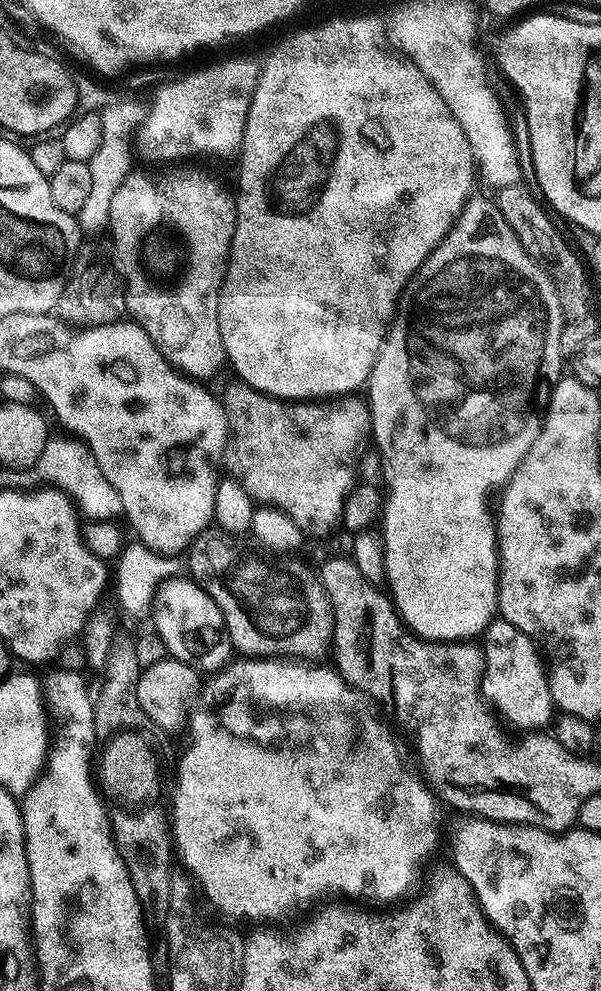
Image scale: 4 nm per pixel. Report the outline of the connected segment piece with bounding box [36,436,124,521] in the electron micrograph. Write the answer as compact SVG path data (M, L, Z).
M52 436L48 439L42 458L39 459L36 467L37 474L39 473L43 479L42 482L70 497L77 511L89 521L119 519L124 509L120 492L114 489L111 482L107 481L92 451L85 442L78 438L63 437Z

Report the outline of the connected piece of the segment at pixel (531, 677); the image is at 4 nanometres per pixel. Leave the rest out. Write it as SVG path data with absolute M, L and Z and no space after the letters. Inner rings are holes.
M494 618L482 633L482 651L484 653L484 671L482 673L482 691L493 709L505 721L517 724L520 730L540 730L544 723L554 716L554 705L548 674L542 653L536 643L518 626L502 618Z

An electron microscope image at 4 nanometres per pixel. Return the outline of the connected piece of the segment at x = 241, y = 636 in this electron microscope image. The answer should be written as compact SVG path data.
M205 530L187 549L188 572L204 593L222 610L224 625L233 649L244 658L295 658L300 662L319 661L332 643L332 607L317 573L312 572L300 558L266 558L260 550L251 552L239 536L230 536L219 530Z

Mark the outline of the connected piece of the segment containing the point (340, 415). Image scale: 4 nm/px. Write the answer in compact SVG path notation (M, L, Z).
M243 382L235 383L222 395L228 424L223 463L232 471L229 472L231 479L237 480L257 505L284 512L309 537L326 535L335 524L341 523L344 503L358 483L356 463L372 434L372 413L368 411L367 403L356 394L328 398L323 402L280 400Z

